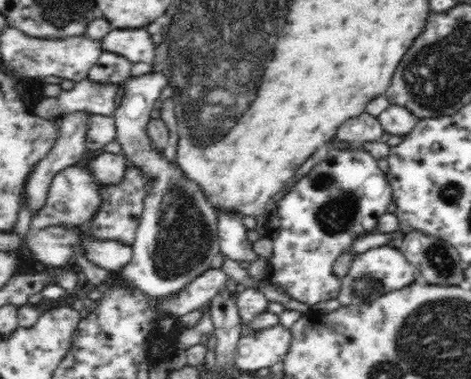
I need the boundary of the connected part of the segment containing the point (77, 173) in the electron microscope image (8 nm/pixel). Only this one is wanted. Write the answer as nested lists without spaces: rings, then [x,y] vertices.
[[[82,164],[79,166],[68,166],[66,169],[60,170],[60,173],[56,173],[56,177],[52,177],[46,203],[40,211],[34,213],[35,216],[31,219],[31,231],[41,230],[50,227],[50,225],[62,226],[63,224],[67,224],[69,227],[76,227],[76,230],[78,230],[82,223],[83,225],[88,223],[92,215],[96,213],[98,206],[100,206],[100,193],[96,192],[96,178],[90,172],[90,168]]]

